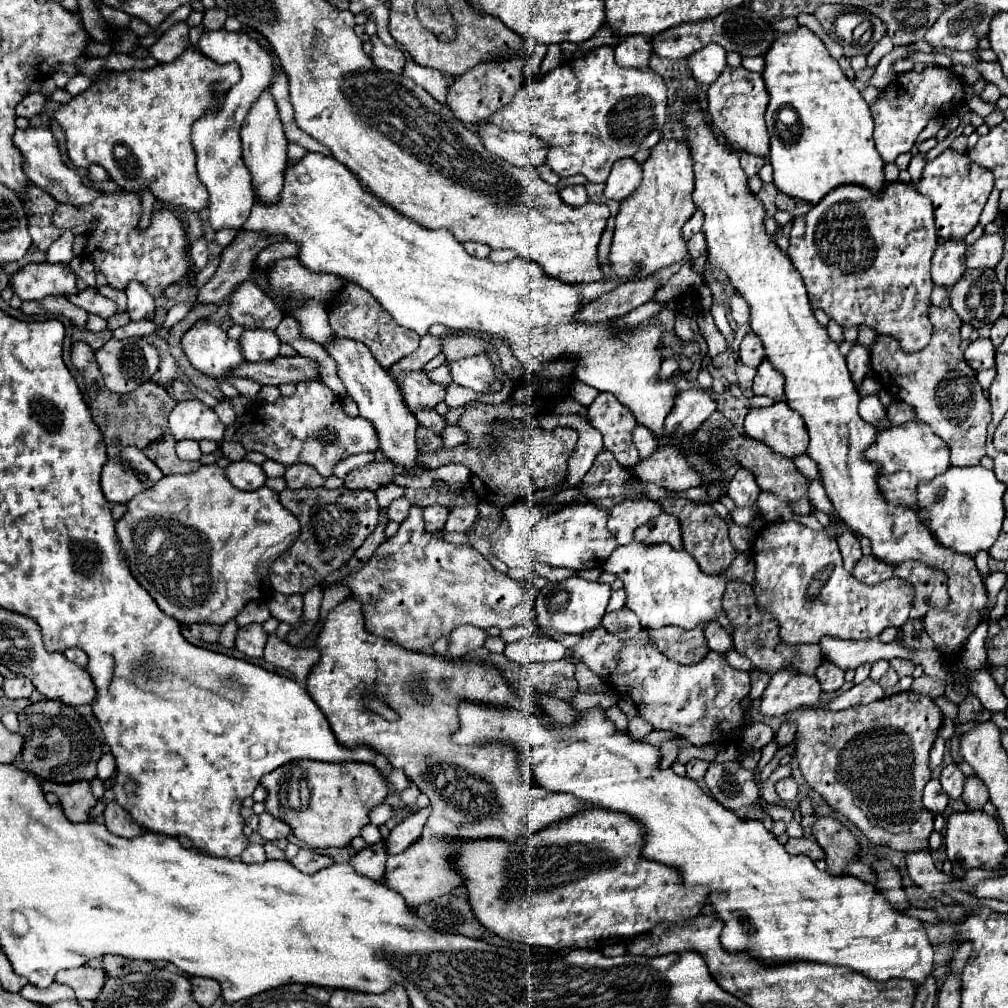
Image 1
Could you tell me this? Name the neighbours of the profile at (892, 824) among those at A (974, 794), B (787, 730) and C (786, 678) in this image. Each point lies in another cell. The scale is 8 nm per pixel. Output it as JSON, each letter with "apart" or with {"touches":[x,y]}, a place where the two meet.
{"A":"apart","B":{"touches":[796,728]},"C":{"touches":[798,706]}}

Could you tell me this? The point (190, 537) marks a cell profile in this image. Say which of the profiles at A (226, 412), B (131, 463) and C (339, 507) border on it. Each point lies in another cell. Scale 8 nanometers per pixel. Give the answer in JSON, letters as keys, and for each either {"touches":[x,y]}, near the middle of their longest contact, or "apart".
{"A":"apart","B":{"touches":[144,490]},"C":{"touches":[291,545]}}

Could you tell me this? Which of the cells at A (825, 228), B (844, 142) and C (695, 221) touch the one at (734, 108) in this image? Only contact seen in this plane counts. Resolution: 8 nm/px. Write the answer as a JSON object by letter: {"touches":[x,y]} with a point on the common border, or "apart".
{"A":"apart","B":{"touches":[764,113]},"C":"apart"}

